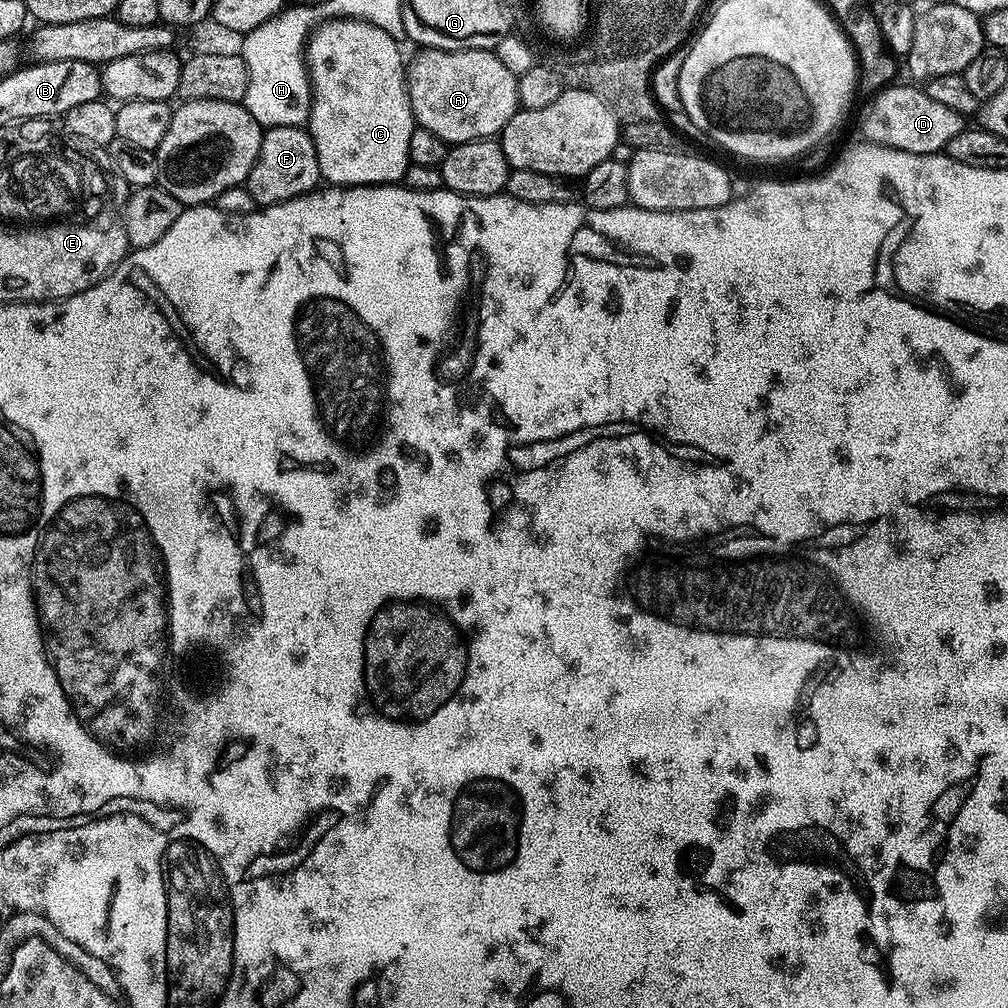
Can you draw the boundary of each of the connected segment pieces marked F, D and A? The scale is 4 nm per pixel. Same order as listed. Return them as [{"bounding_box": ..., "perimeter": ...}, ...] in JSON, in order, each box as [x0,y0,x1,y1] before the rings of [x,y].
[{"bounding_box":[246,126,321,206],"perimeter":[[[278,126],[265,131],[246,187],[250,194],[254,194],[254,202],[258,206],[267,206],[304,196],[313,191],[321,180],[318,154],[311,134],[300,126]]]},{"bounding_box":[860,83,966,154],"perimeter":[[[893,83],[875,93],[872,100],[860,112],[860,132],[870,144],[881,144],[894,150],[906,150],[910,154],[940,154],[948,143],[966,126],[965,117],[959,116],[947,106],[934,102],[923,87],[915,83]]]},{"bounding_box":[406,48,521,146],"perimeter":[[[426,48],[417,53],[406,68],[408,97],[417,125],[434,130],[450,146],[499,137],[521,103],[518,78],[498,62],[495,51],[463,48],[447,52]]]}]

